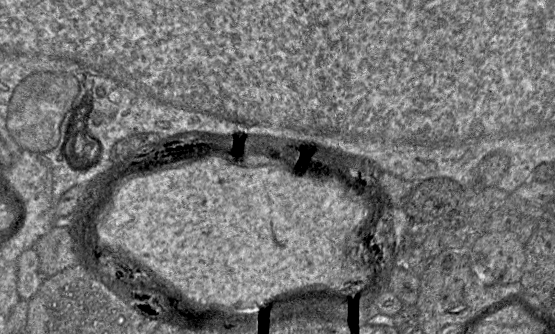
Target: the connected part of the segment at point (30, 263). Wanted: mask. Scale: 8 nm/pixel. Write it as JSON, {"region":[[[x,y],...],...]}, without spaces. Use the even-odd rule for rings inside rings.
{"region":[[[34,248],[24,251],[18,259],[17,290],[23,300],[29,301],[43,282],[40,262]]]}

